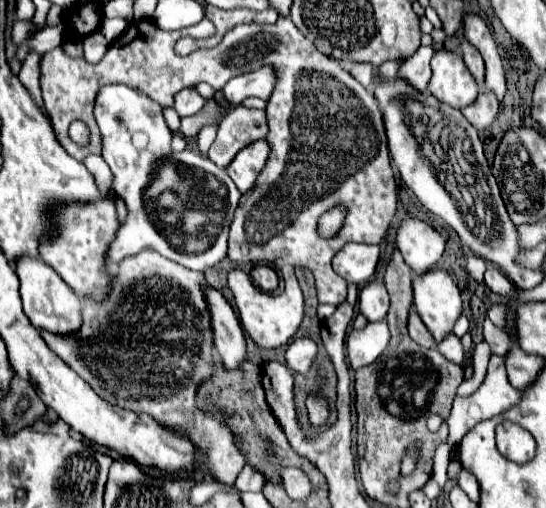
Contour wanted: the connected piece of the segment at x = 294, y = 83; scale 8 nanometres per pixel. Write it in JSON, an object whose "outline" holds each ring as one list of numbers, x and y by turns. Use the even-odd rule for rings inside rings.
{"outline":[[279,17,273,25,237,25,225,33,223,41,211,49,199,49,191,55,177,55,173,51,173,45,179,37,203,37,205,35,205,21,199,21,193,27,181,29,181,31,161,31,153,19,143,21,131,21,125,35,115,39,103,61,99,65,91,65,85,59,69,59,63,55,61,47,49,51,41,59,41,91,43,91,43,103,45,109,53,121,55,133,59,143,67,149,69,155,83,161,87,155,95,153,101,155,101,133,93,117,93,99,97,91,109,83,125,83,137,93,145,93,153,97,163,107,173,105,173,95,185,87,195,87,197,83,209,83,219,77,219,71,237,71,247,67,251,61,259,61,265,65,273,65,277,69,277,85,267,101,267,125,269,135,267,141,271,145,271,155,265,165,265,169,259,173,253,189,249,189,241,201,239,209,235,213,235,219,231,223,229,233,229,259,231,261,243,261,243,263,271,263,281,269,281,273,291,275,293,267,307,267,315,275,315,287,319,303,329,305,341,305,347,297,347,281,341,279,333,267,331,259,337,249,341,249,347,243,381,243,393,217,397,211,397,185,391,169,391,155,387,147,385,137,385,125,381,117,381,109,377,105,377,99,369,89,365,89,361,83,355,81,355,77,345,71,335,59,329,59,327,55,319,53,315,45,301,35,301,31,293,25,289,17],[71,121,83,121,91,131,91,143,87,147,71,145,71,139,67,135,67,127],[343,205,347,209,343,227,333,237,323,237,319,233,319,219,333,207]]}

